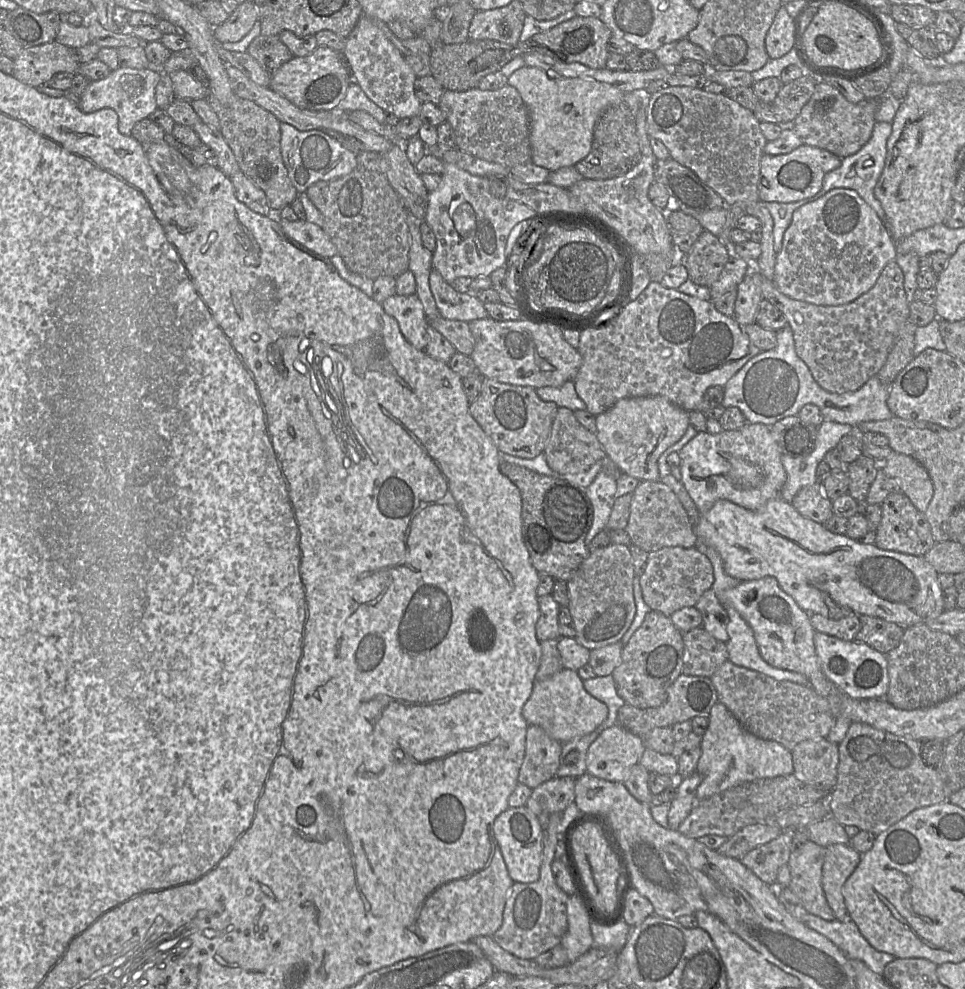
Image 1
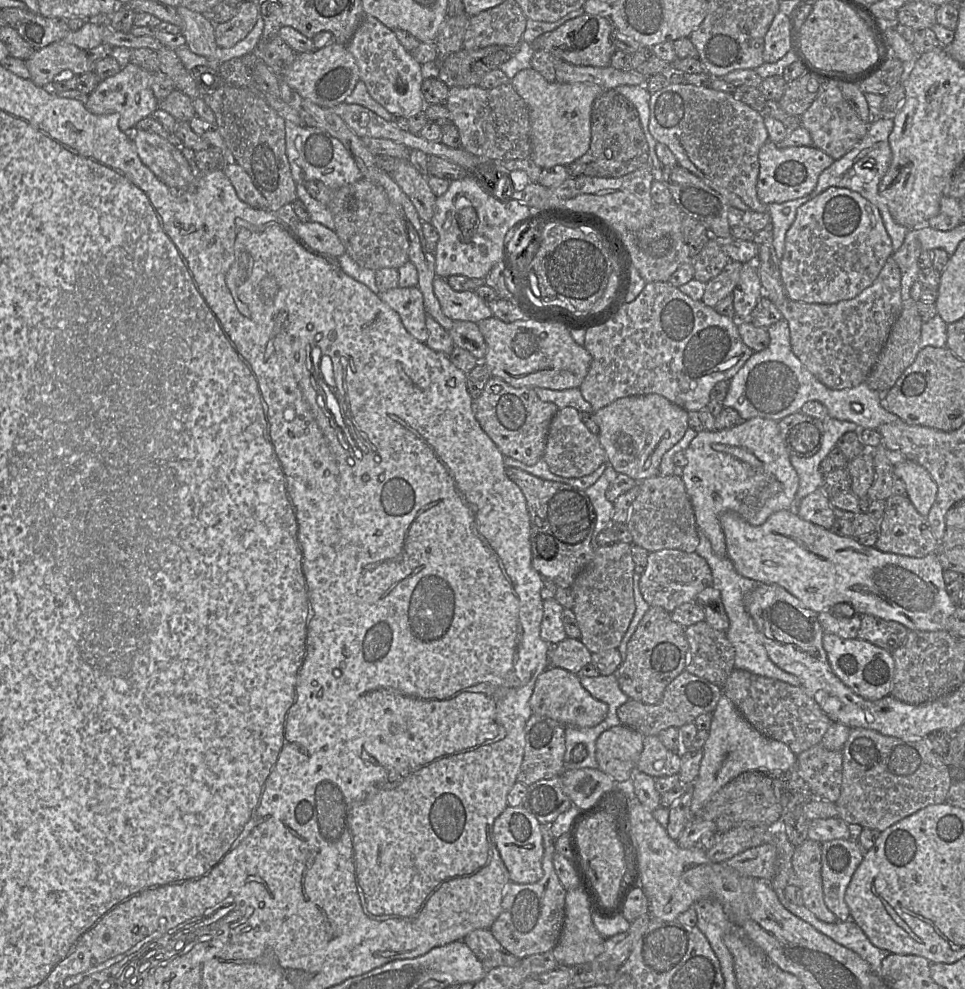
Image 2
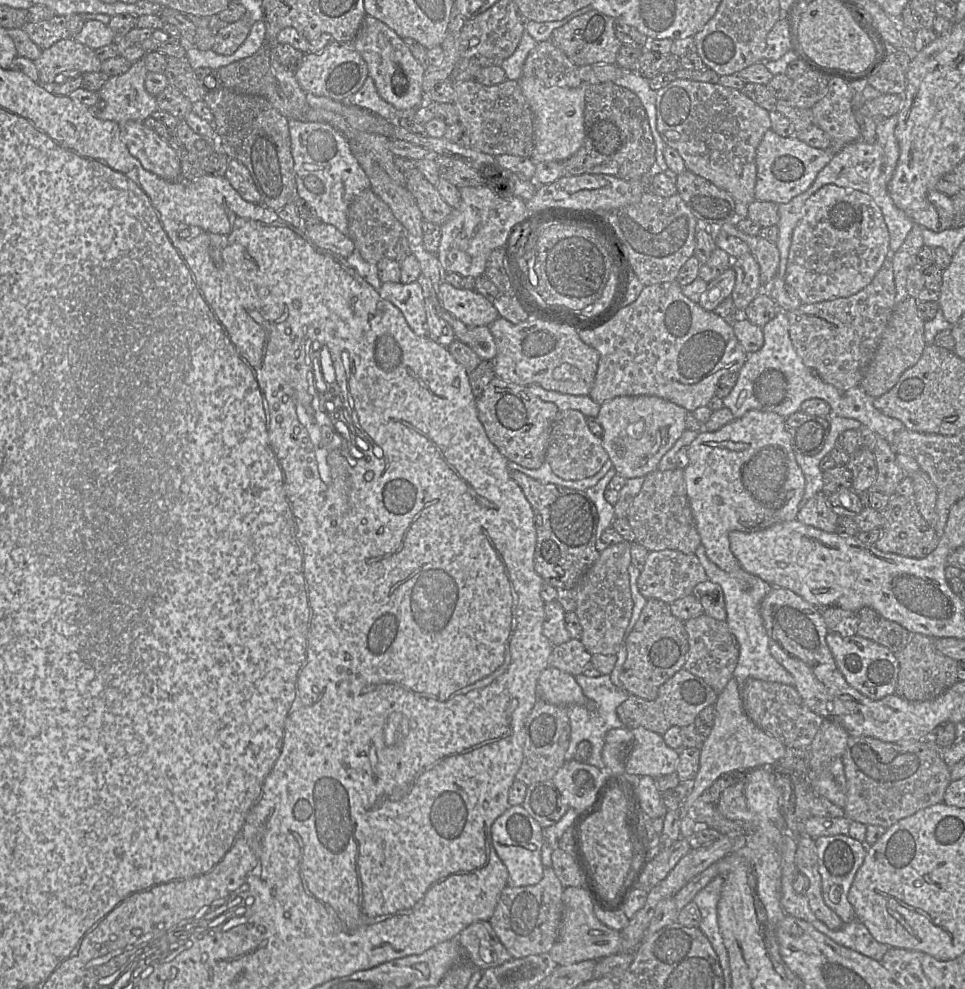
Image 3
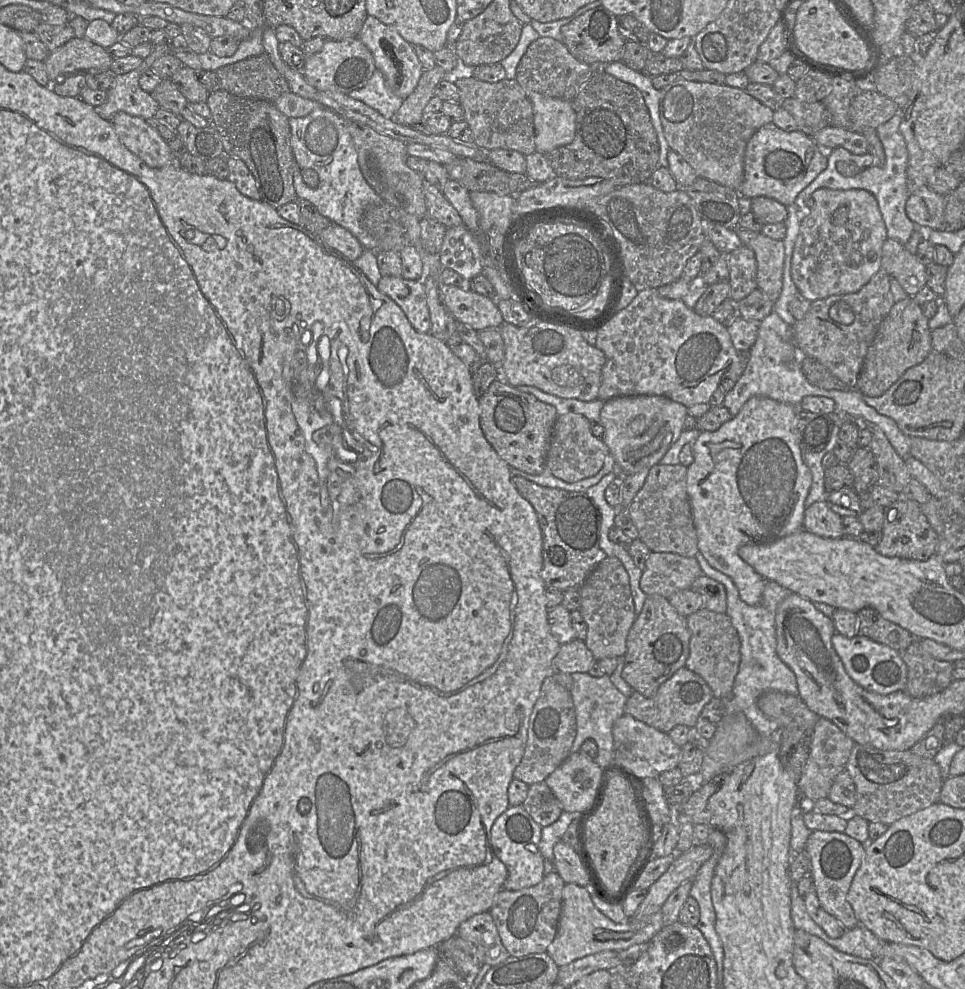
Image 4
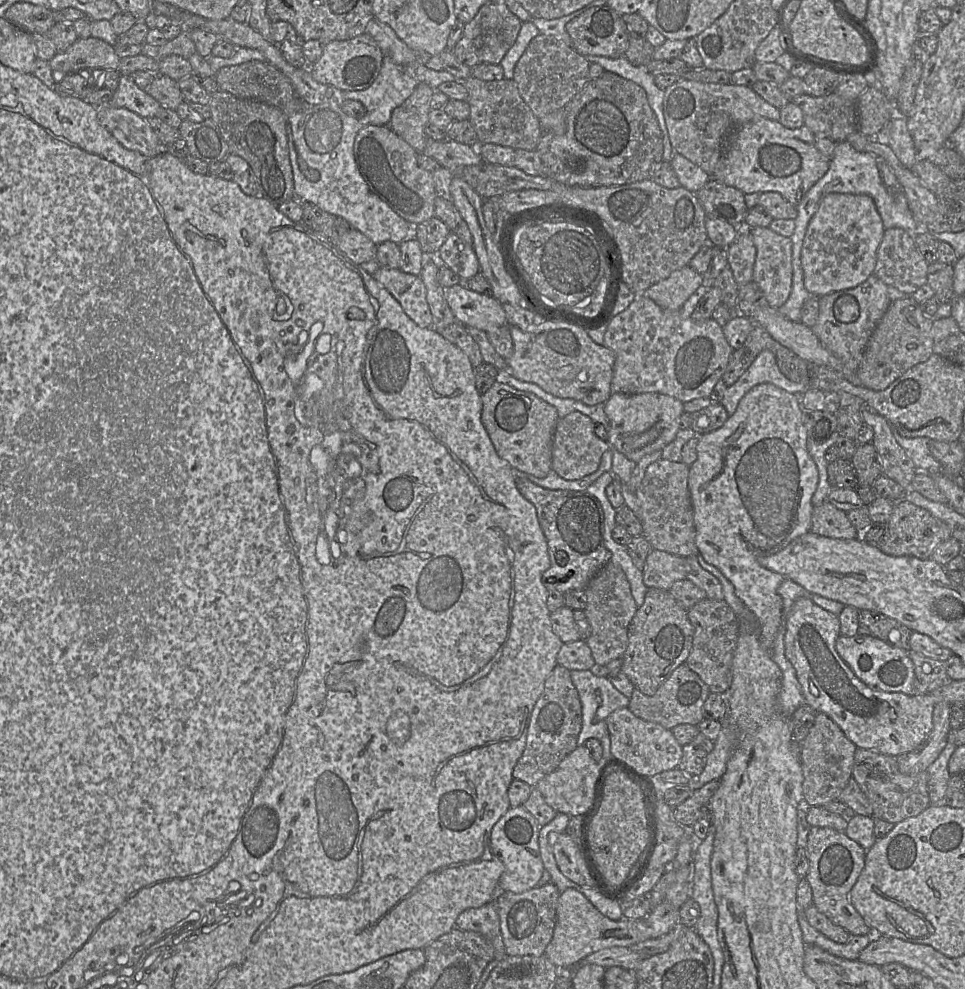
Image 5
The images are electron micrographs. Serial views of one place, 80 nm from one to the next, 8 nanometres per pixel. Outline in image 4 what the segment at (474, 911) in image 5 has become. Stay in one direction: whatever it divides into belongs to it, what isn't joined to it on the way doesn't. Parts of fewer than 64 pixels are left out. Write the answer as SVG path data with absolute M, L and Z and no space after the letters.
M489 911L476 914L459 925L457 935L477 947L481 963L491 967L511 956L502 944Z

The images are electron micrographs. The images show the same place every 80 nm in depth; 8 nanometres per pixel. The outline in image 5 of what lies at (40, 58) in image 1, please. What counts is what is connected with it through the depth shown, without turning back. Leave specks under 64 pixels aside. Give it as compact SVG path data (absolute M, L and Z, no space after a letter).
M95 37L79 38L63 52L58 52L49 64L56 75L74 72L101 73L117 70L120 57L109 43Z

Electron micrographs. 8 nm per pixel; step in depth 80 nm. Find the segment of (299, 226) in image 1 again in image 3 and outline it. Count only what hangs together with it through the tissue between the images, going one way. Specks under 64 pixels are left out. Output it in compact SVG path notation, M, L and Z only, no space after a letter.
M320 223L306 229L307 237L319 248L347 258L355 251L354 242L335 226Z

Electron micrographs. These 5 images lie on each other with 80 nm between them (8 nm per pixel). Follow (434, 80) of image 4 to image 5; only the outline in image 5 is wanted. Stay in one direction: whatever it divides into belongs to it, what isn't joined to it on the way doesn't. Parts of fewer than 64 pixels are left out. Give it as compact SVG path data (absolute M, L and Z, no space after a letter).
M428 84L417 85L413 93L391 114L388 127L421 153L430 139L425 133L429 124L430 100L434 93Z

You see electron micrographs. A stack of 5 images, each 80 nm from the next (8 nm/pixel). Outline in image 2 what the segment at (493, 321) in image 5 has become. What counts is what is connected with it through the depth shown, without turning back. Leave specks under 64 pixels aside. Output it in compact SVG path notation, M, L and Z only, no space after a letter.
M440 276L435 277L433 289L444 314L453 321L478 323L494 316L488 303L475 291L455 291Z

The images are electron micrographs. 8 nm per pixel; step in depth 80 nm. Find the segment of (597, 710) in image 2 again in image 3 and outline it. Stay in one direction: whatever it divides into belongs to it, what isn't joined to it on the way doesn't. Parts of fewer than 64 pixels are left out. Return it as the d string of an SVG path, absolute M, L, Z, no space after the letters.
M548 666L539 676L536 693L538 700L557 706L581 705L595 709L595 703L583 693L575 677L555 667Z

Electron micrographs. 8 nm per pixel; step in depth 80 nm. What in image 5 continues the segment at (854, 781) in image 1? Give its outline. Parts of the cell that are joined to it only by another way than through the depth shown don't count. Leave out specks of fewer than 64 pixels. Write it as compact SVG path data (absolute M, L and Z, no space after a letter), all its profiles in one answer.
M857 748L852 770L852 777L872 806L872 817L894 825L919 815L931 805L926 772L916 775L902 774L898 769L896 758L876 751Z

